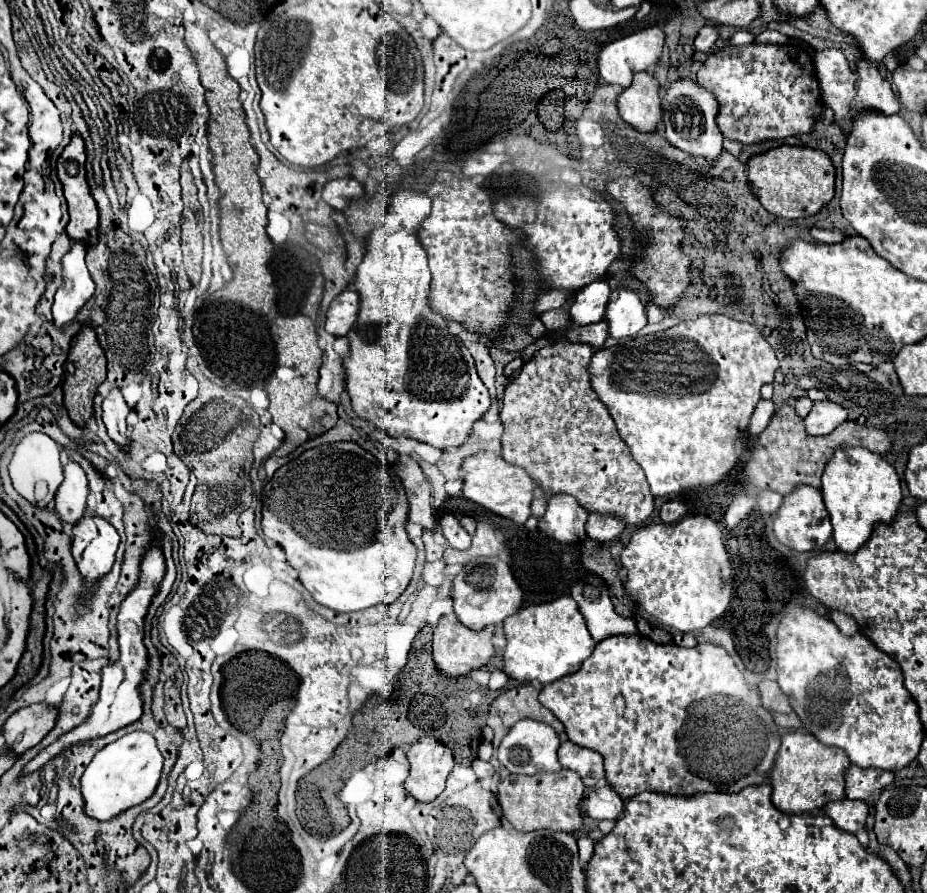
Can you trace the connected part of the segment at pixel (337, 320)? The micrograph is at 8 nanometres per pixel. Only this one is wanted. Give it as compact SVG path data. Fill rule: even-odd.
M345 290L341 292L327 310L327 320L325 320L325 330L333 336L345 336L347 330L353 326L357 320L357 310L359 310L359 294Z

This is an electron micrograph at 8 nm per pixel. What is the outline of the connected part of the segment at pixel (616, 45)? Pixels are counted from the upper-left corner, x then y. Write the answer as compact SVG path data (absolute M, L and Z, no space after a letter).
M649 26L643 28L635 34L629 34L625 38L613 40L609 44L603 46L603 50L599 52L597 58L597 66L599 66L599 74L607 84L617 84L617 86L629 86L629 82L633 80L633 74L639 70L651 70L659 58L661 58L661 50L665 44L665 34L659 26Z

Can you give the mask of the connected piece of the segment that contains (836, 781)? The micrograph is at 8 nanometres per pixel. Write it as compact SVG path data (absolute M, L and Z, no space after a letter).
M787 732L781 738L781 748L775 766L769 774L773 786L773 804L785 814L805 814L821 810L827 802L845 798L845 770L849 758L841 748L829 748L807 732Z

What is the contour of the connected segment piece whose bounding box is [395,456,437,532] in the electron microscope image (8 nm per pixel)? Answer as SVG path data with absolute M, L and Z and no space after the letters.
M399 456L395 468L405 486L409 502L409 522L419 522L425 530L433 532L437 528L437 516L431 506L431 488L419 468L419 462L409 456Z

